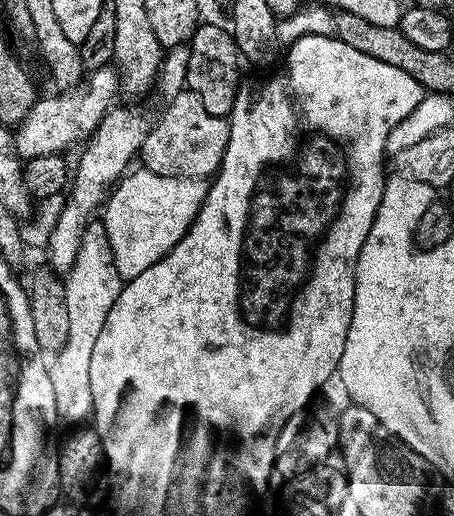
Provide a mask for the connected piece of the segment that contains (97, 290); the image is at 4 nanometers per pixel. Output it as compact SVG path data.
M94 219L84 227L79 242L78 257L65 276L66 309L69 310L69 334L67 343L48 363L48 376L53 386L55 411L63 421L78 425L91 418L93 394L90 388L90 360L94 344L102 333L102 325L121 295L124 280L113 263L113 250L101 220Z

